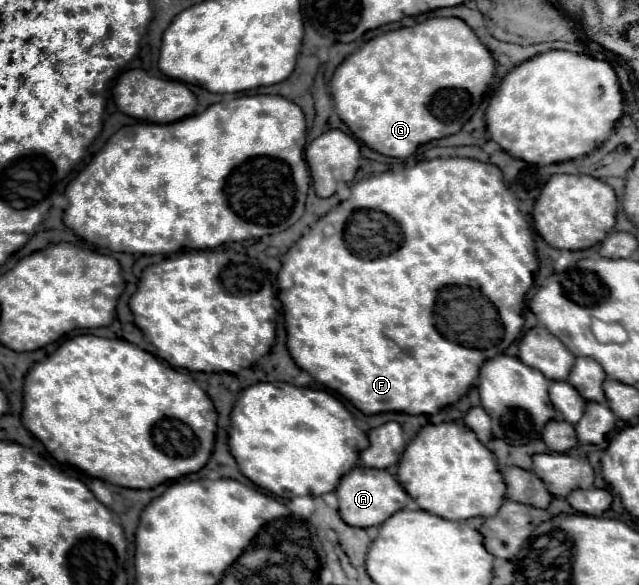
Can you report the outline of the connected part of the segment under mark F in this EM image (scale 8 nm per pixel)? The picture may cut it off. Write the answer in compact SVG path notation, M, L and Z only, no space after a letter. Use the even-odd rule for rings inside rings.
M435 158L435 160L427 160L427 162L419 162L419 164L417 164L417 166L411 166L411 168L405 168L405 170L401 170L401 172L383 172L383 174L377 174L377 176L371 176L371 178L365 178L365 180L361 180L361 182L357 182L357 184L355 184L355 186L351 186L351 196L355 196L355 198L351 198L351 200L345 200L345 202L341 202L341 204L339 204L339 206L337 206L337 208L335 208L335 210L331 210L331 212L329 212L329 214L327 214L327 216L325 216L325 218L321 218L321 220L319 220L319 222L317 222L317 224L315 224L315 226L313 226L313 228L311 228L311 230L309 230L309 232L307 232L307 234L303 234L303 236L301 236L301 238L299 238L299 240L297 240L297 242L295 242L295 244L293 244L293 246L291 246L291 248L289 248L289 252L287 252L287 254L285 254L285 256L283 256L283 266L281 266L281 270L279 270L279 278L277 278L277 282L279 282L279 300L281 300L281 305L282 305L282 310L285 310L285 324L286 324L286 331L287 331L287 348L289 348L289 354L291 354L291 356L293 356L293 360L295 360L295 364L297 364L297 366L299 366L299 368L303 368L303 370L305 370L305 372L309 372L309 374L311 374L311 376L313 376L313 379L314 379L314 380L315 380L315 381L316 381L316 382L317 382L317 383L318 383L318 384L319 384L319 385L321 385L321 386L323 386L323 387L324 387L324 388L325 388L325 389L327 389L327 390L333 390L333 392L339 392L339 394L341 394L341 396L345 396L345 399L346 399L346 400L348 400L348 401L350 401L350 402L351 402L351 403L352 403L352 404L355 404L355 406L357 406L357 408L359 408L359 410L361 410L361 412L365 412L365 414L377 414L377 412L405 412L405 414L437 414L437 412L439 412L439 410L441 410L441 408L445 408L445 406L449 406L449 404L453 404L453 402L457 402L457 400L459 400L459 398L461 398L461 396L463 396L463 394L465 394L465 392L467 392L467 390L469 390L469 388L471 388L471 384L473 384L473 382L475 382L475 378L477 378L477 374L479 374L479 368L480 368L480 367L481 367L481 366L482 366L482 364L483 364L483 363L484 363L484 361L486 361L486 360L488 360L488 359L490 359L490 358L493 358L493 357L494 357L494 356L495 356L495 355L497 355L497 353L498 353L498 350L499 350L499 352L501 352L501 353L502 353L502 352L504 352L504 351L505 351L505 350L506 350L506 349L507 349L507 348L508 348L508 347L509 347L509 346L510 346L510 345L511 345L511 344L512 344L512 343L513 343L513 342L514 342L514 341L515 341L515 340L517 340L517 339L519 339L519 338L520 338L520 337L521 337L521 333L522 333L522 329L523 329L523 325L524 325L524 318L523 318L523 306L525 306L525 304L523 304L523 300L525 300L525 294L527 294L527 290L529 290L529 288L531 288L531 284L533 284L533 272L535 272L535 270L537 270L537 256L535 256L535 258L533 258L533 236L531 236L531 228L529 228L529 222L527 222L527 218L525 218L525 216L523 216L523 214L521 214L521 212L519 212L519 206L517 206L517 198L515 198L515 196L513 196L513 194L511 194L511 192L509 192L509 190L507 190L507 188L505 188L505 184L503 184L503 178L501 178L501 170L499 170L499 168L497 168L497 166L495 166L495 164L485 164L485 162L479 162L479 160L471 160L471 158ZM445 284L459 284L459 286L479 286L479 290L483 290L483 294L487 294L487 298L491 298L491 302L493 302L493 304L495 304L495 308L497 308L497 311L498 311L498 314L499 314L499 316L500 316L500 320L501 320L501 322L502 322L502 324L503 324L503 326L504 326L504 335L503 335L503 338L502 338L502 339L501 339L501 341L500 341L500 342L499 342L499 344L498 344L498 350L497 350L497 349L496 349L496 348L495 348L495 347L492 347L492 348L489 348L489 349L484 349L484 350L481 350L481 349L476 349L476 348L469 348L469 347L467 347L467 346L466 346L466 347L464 347L464 346L461 346L461 344L453 344L453 342L449 342L449 340L445 340L445 338L443 338L443 336L441 336L441 334L439 334L439 332L437 332L437 329L436 329L436 327L435 327L435 326L434 326L434 324L433 324L433 309L434 309L434 306L435 306L435 302L436 302L436 298L437 298L437 290L439 290L439 288L441 288L441 286L445 286Z

